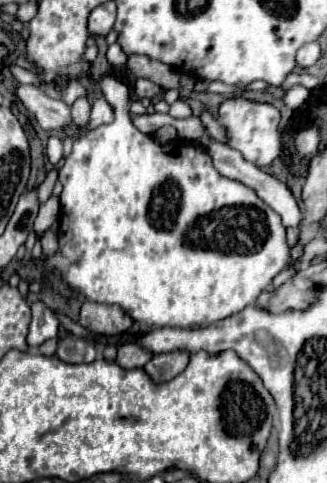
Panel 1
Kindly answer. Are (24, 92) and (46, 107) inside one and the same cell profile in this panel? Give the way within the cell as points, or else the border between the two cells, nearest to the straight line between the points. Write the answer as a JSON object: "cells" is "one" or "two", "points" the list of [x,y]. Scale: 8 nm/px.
{"cells":"one","points":[[37,99]]}

